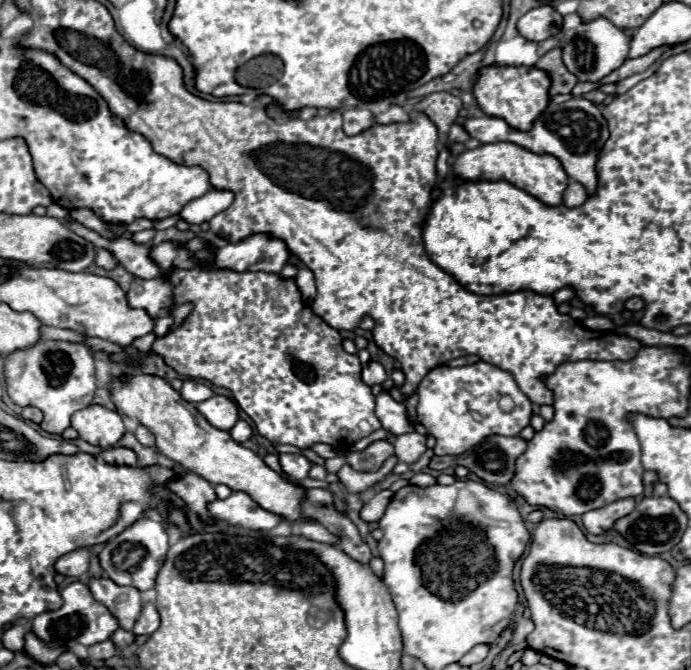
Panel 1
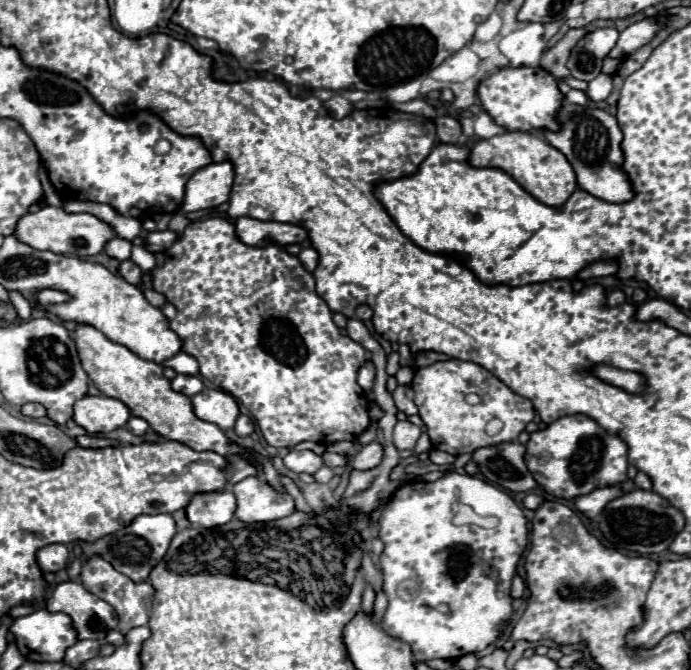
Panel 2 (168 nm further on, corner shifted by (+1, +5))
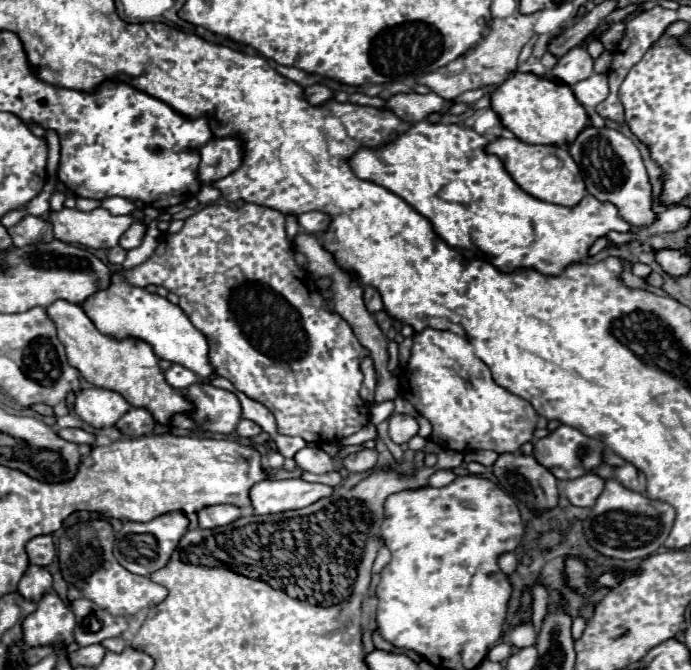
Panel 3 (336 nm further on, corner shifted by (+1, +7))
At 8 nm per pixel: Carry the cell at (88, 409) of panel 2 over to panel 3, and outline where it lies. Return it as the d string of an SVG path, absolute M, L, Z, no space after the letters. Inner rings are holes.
M102 387L82 389L74 403L76 415L96 429L112 427L126 409L130 409L130 403L120 393Z

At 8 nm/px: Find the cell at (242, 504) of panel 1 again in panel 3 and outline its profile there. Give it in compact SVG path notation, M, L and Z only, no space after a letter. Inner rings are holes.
M266 479L254 485L254 489L250 491L250 499L258 515L268 515L290 509L304 509L332 493L334 487L322 483L308 483L304 479L286 479L286 481Z

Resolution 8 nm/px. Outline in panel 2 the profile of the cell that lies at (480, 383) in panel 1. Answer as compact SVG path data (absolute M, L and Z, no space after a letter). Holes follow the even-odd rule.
M440 361L430 367L422 367L416 371L412 379L414 403L418 407L418 415L428 427L428 435L434 449L446 451L450 455L472 453L478 447L496 445L504 441L516 441L520 431L534 419L534 407L528 399L516 395L510 387L506 387L498 377L494 377L482 365L472 361ZM476 393L480 397L478 405L468 405L466 395ZM490 419L502 419L504 427L496 435L486 433L486 423Z

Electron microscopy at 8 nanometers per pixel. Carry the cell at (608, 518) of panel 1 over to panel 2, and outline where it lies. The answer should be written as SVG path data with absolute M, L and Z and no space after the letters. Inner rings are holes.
M604 487L604 489L592 491L590 495L578 497L578 499L574 501L574 505L576 505L576 509L578 509L580 513L584 513L588 519L596 519L596 517L604 511L606 503L618 499L620 495L624 495L624 491L622 491L620 487Z

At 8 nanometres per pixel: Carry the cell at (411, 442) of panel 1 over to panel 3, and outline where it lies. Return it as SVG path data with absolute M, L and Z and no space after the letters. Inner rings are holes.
M392 413L388 417L388 433L390 433L390 439L398 445L402 443L408 443L410 437L414 437L418 433L418 423L414 417L410 415L398 415L398 413Z

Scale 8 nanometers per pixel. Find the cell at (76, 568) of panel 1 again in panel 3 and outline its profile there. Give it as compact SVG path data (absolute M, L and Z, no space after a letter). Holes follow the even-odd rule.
M38 535L26 543L28 561L40 567L46 567L54 559L54 543L50 535Z

